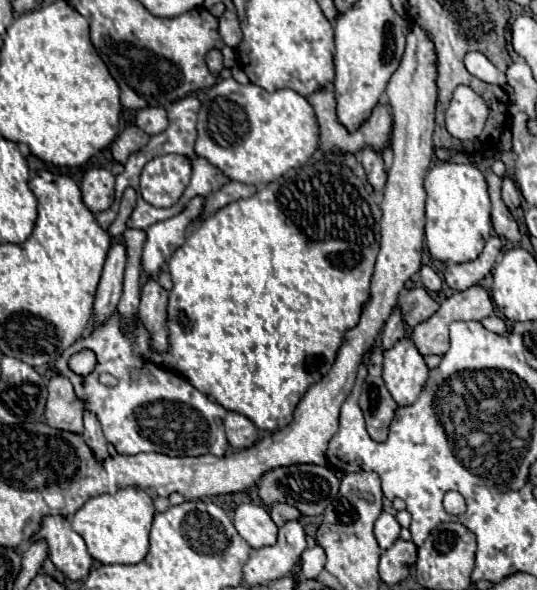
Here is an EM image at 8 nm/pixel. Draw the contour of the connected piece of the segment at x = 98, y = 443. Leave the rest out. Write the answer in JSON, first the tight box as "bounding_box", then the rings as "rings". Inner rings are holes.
{"bounding_box":[82,411,108,461],"rings":[[[84,411],[84,433],[82,433],[84,441],[92,447],[94,455],[102,461],[108,457],[108,451],[106,451],[106,439],[104,439],[104,433],[100,429],[100,421],[96,421],[96,415],[92,411]]]}

